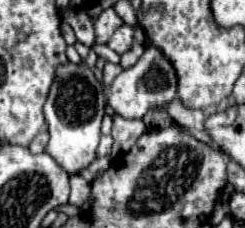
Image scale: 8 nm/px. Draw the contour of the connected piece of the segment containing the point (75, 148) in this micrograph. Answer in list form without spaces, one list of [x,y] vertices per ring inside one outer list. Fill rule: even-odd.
[[[68,62],[56,68],[56,80],[44,104],[44,116],[50,132],[50,142],[46,146],[46,152],[68,174],[80,174],[96,160],[104,106],[106,106],[106,96],[102,84],[94,78],[94,72],[88,70],[86,64],[76,66]]]

